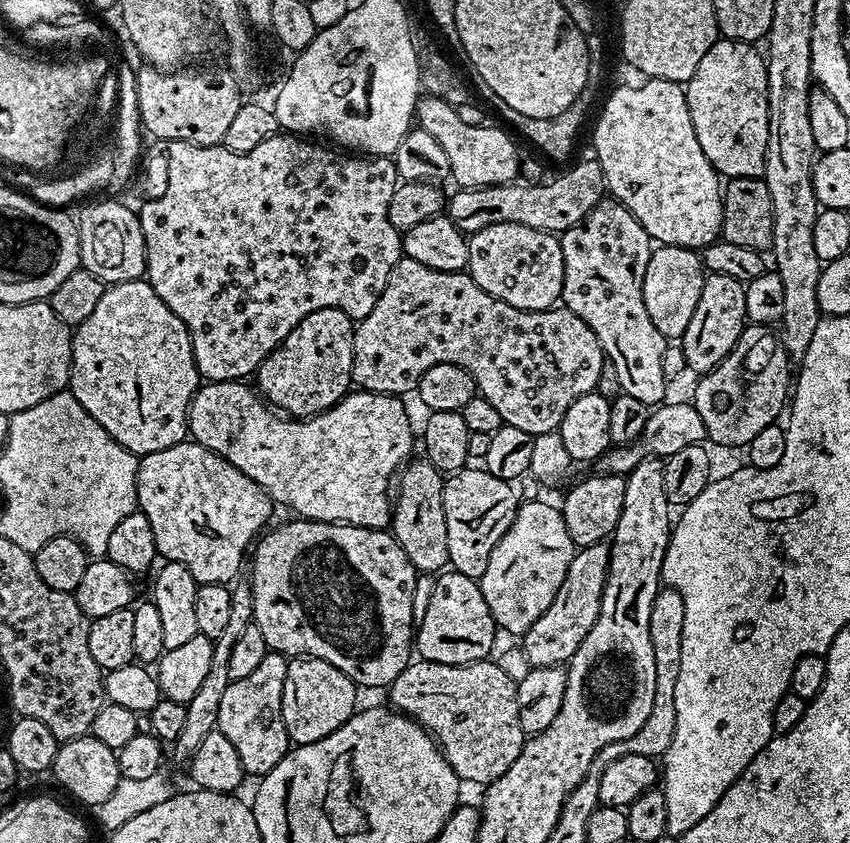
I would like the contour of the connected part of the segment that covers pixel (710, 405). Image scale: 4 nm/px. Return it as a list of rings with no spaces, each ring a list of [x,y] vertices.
[[[749,323],[738,338],[734,350],[726,354],[726,358],[717,368],[703,373],[697,379],[700,381],[696,384],[696,393],[690,396],[691,403],[696,405],[698,414],[702,414],[707,439],[721,444],[724,448],[743,449],[759,432],[766,430],[766,426],[777,423],[789,403],[790,389],[794,384],[794,368],[791,366],[793,367],[788,351],[784,349],[783,339],[767,324]]]

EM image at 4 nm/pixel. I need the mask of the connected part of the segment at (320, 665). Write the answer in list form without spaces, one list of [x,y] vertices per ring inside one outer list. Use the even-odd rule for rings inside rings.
[[[313,656],[292,658],[288,661],[286,682],[282,690],[282,718],[286,722],[291,743],[299,746],[318,742],[326,734],[338,730],[357,711],[357,685],[342,670],[330,666],[330,662]]]

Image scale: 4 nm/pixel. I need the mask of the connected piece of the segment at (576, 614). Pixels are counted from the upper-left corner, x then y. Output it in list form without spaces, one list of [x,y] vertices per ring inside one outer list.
[[[607,543],[591,544],[579,549],[570,562],[570,570],[566,570],[566,578],[562,578],[562,586],[558,586],[558,594],[554,594],[554,602],[546,606],[542,618],[530,626],[530,630],[522,637],[524,656],[531,667],[567,665],[572,655],[582,646],[582,638],[590,634],[590,626],[598,618],[598,610],[602,602],[602,590],[608,577]]]

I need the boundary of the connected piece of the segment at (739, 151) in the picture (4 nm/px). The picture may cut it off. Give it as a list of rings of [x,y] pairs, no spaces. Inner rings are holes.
[[[717,38],[714,46],[706,50],[706,55],[702,57],[702,62],[698,62],[698,70],[686,82],[688,93],[688,105],[690,106],[690,122],[694,122],[694,134],[698,134],[698,146],[702,146],[702,154],[720,173],[721,177],[731,178],[734,176],[758,176],[764,175],[764,163],[766,162],[766,146],[768,145],[768,65],[761,49],[753,46],[746,40],[725,40]]]

